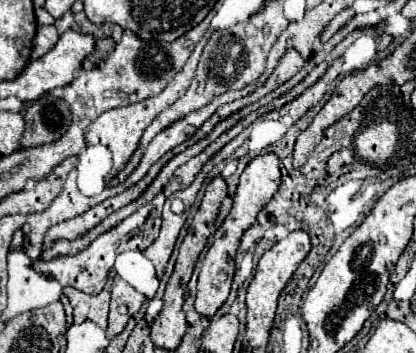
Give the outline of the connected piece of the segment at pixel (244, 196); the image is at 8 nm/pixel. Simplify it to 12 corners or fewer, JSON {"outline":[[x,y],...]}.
{"outline":[[280,159],[242,171],[234,205],[206,251],[194,305],[212,317],[228,299],[242,233],[280,187]]}

